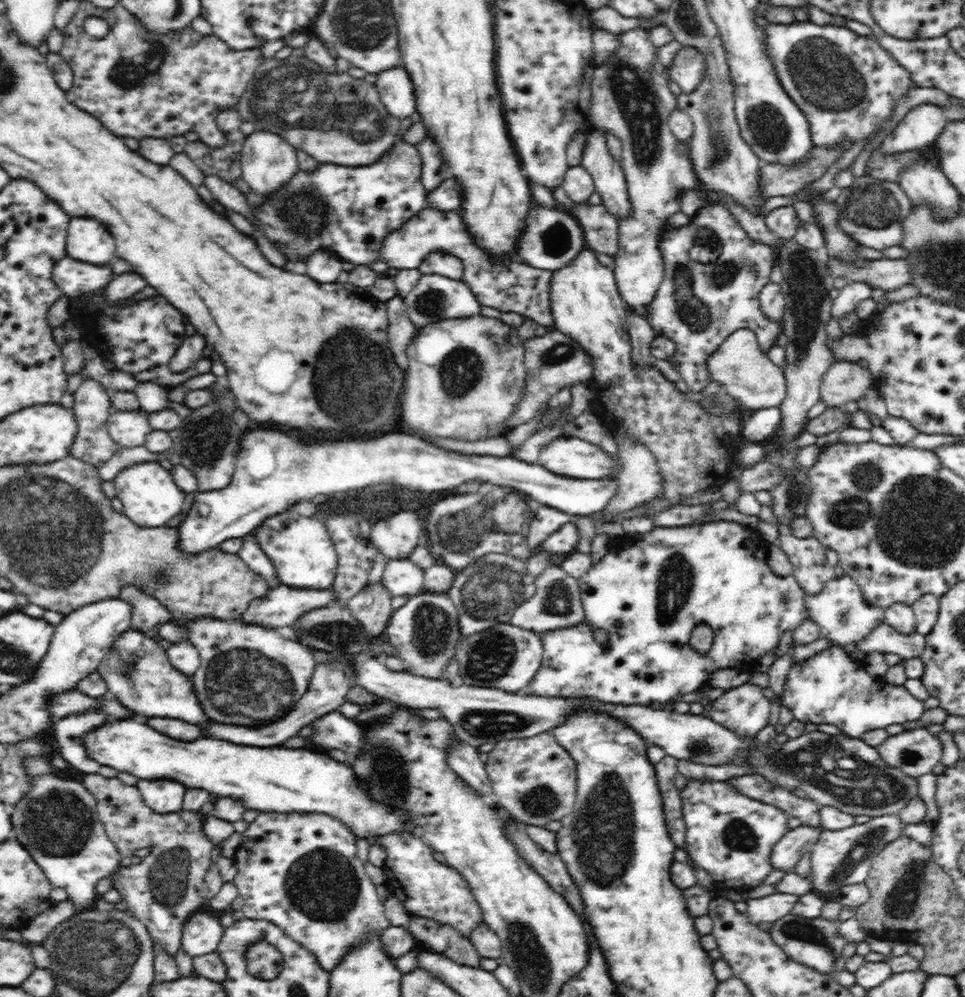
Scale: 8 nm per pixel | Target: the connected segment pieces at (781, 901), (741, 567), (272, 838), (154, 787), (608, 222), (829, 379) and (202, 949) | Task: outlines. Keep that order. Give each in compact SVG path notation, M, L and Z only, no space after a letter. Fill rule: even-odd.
M775 893L760 899L747 899L747 916L752 924L776 923L794 909L800 897Z
M711 521L699 525L691 525L685 528L660 528L655 527L651 532L646 534L646 538L626 550L616 548L612 544L608 554L601 561L590 567L584 576L578 579L580 591L580 600L584 611L584 618L580 624L564 627L558 630L551 630L541 633L541 641L543 644L543 657L540 669L530 684L524 689L524 694L547 696L547 697L581 697L598 699L605 703L619 705L649 705L651 702L661 702L663 704L671 704L673 698L679 698L688 692L696 692L706 685L711 675L720 668L734 669L741 666L746 658L759 660L765 654L774 652L780 642L780 637L786 630L794 630L803 620L809 618L804 599L805 592L796 582L793 575L778 576L768 566L767 546L756 529L745 527L736 522L727 521ZM698 624L707 624L714 631L713 644L708 650L708 654L700 654L693 648L690 648L688 638L692 634L692 630ZM596 630L608 630L610 634L610 648L604 648L600 644L596 644L594 640L594 632Z
M260 812L256 816L256 820L250 822L248 828L242 834L243 839L233 857L237 867L236 877L233 882L236 885L236 889L238 889L239 896L244 899L245 904L241 909L244 917L250 920L265 920L281 928L292 941L302 945L302 947L306 948L306 951L316 956L320 966L326 972L332 972L342 962L342 957L353 952L369 937L387 930L386 928L391 925L386 917L383 901L376 892L376 886L368 878L364 862L360 861L358 855L356 855L356 852L358 852L356 849L356 837L339 818L334 818L329 814L320 814L319 812L310 812L310 814L303 814L303 812L292 812L292 814Z
M144 779L137 782L138 790L149 806L158 814L179 812L183 805L183 796L186 788L173 779Z
M588 201L574 202L573 208L568 210L576 216L578 224L582 227L584 240L587 247L600 252L600 254L608 254L613 256L618 252L618 220L614 218L603 205L589 205Z
M834 362L822 377L820 385L821 401L826 403L828 407L843 407L848 402L857 402L864 397L866 390L875 387L875 380L872 373L853 362Z
M200 909L182 926L181 948L192 958L215 952L222 939L225 928L220 924L220 919L208 911Z

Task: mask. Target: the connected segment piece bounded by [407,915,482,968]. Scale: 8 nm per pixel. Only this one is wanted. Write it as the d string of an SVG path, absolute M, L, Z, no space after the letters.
M410 915L407 930L425 949L446 956L458 964L480 968L482 957L474 949L471 940L462 937L456 928Z

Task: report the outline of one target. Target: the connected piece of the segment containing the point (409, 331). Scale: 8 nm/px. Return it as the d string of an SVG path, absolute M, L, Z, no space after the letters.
M394 296L386 302L388 311L388 342L393 354L393 359L402 371L408 368L408 345L414 340L417 334L417 326L412 323L401 296Z

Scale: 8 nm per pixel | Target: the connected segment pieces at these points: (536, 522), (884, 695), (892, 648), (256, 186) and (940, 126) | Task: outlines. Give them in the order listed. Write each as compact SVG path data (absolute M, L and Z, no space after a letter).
M541 505L529 524L528 544L534 552L540 551L544 541L552 534L558 533L562 526L573 522L573 515Z
M838 645L826 648L806 660L795 662L790 668L786 688L783 692L783 704L793 714L793 718L803 723L834 724L841 732L852 738L859 738L869 730L886 728L891 724L904 724L918 720L924 714L924 701L912 696L904 685L893 685L887 680L870 677L869 662L852 660L846 651Z
M882 622L872 629L869 635L853 644L856 651L870 654L871 652L892 652L902 659L918 658L926 646L926 637L917 631L902 634L889 624Z
M255 130L245 138L241 150L242 178L248 183L252 192L260 198L270 197L281 190L286 182L298 172L298 162L296 162L296 149L290 146L289 142L282 140L281 136L276 136L271 132Z
M922 103L910 109L905 117L882 140L881 154L898 154L931 146L946 126L944 107Z

